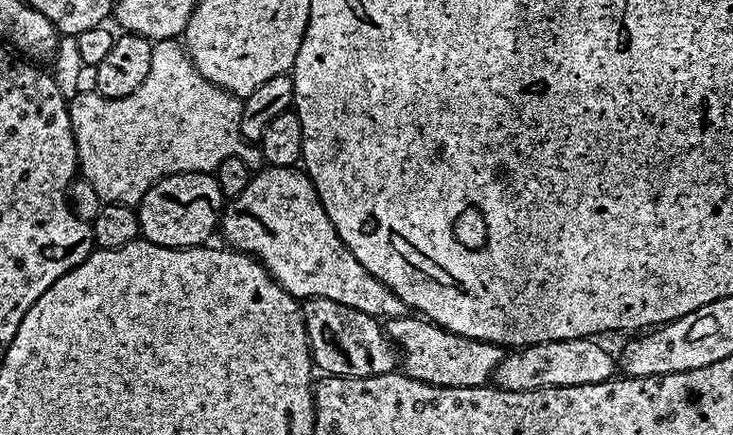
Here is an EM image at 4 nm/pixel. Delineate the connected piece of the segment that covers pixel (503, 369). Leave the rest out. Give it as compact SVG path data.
M566 338L558 342L538 342L525 348L505 351L502 362L496 367L495 387L502 390L542 390L543 388L561 388L562 386L586 386L594 382L606 382L618 372L618 360L600 345L596 338Z

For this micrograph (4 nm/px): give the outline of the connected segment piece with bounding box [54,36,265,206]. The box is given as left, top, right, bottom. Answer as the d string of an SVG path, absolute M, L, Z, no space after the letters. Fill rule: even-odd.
M60 36L60 45L56 51L56 59L54 61L54 75L58 86L62 90L65 98L68 100L68 113L70 114L70 126L74 134L74 142L76 143L76 162L78 165L79 175L84 176L86 183L92 187L94 195L104 204L130 204L133 206L139 205L140 199L146 194L146 190L150 190L150 186L154 186L162 178L166 178L170 174L178 174L179 172L211 172L215 173L218 165L226 158L237 156L242 158L242 162L246 162L246 166L254 174L265 167L264 155L259 150L255 143L249 142L242 138L242 130L240 123L242 122L242 100L233 92L222 90L218 86L214 86L214 82L210 82L206 78L202 78L202 74L198 74L198 70L192 64L188 53L184 51L184 45L179 39L174 40L158 40L153 43L152 57L150 58L150 74L146 74L146 82L142 82L142 86L138 86L138 90L134 90L134 94L126 94L126 98L106 98L100 95L99 92L77 92L78 74L82 70L82 57L78 55L78 42L75 36Z

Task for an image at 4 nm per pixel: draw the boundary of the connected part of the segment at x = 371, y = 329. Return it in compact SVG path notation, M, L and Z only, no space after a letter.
M321 296L305 299L302 311L308 335L308 349L312 351L313 365L321 373L346 378L366 378L397 371L397 349L388 339L377 317L362 314L362 310L342 306L342 302L334 302Z

